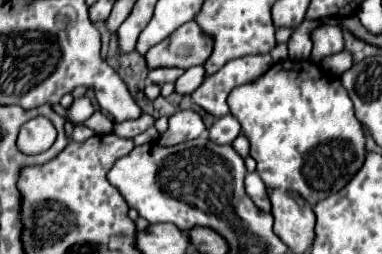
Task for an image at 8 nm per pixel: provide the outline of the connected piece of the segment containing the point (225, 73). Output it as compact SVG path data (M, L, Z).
M244 55L228 61L218 73L204 79L204 83L192 93L196 105L212 113L214 117L228 115L228 95L234 87L246 85L262 77L274 59L270 55Z

